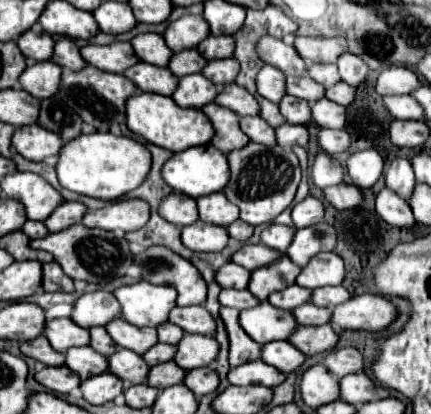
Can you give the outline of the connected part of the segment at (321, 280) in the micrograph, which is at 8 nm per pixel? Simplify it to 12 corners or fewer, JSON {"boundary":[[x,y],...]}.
{"boundary":[[320,252],[296,284],[314,290],[342,284],[346,270],[334,252]]}

